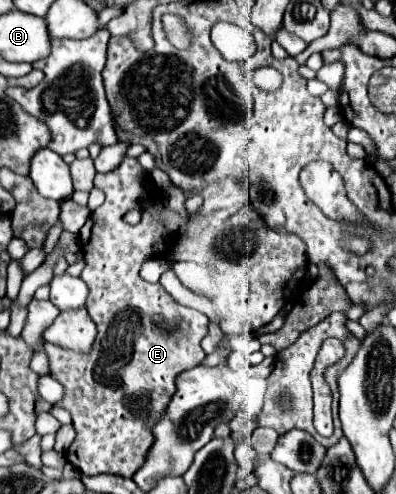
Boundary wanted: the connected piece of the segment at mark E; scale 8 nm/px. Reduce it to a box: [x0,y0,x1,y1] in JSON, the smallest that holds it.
[45,156,207,478]

